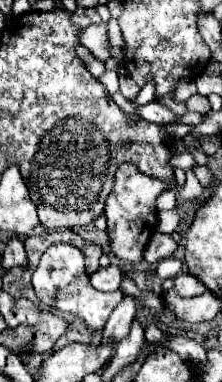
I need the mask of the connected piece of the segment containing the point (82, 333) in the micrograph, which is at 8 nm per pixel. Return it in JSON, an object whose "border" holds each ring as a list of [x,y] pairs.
{"border":[[[82,319],[79,322],[75,322],[75,327],[69,328],[68,331],[62,337],[60,341],[54,345],[54,349],[60,349],[72,341],[80,341],[80,343],[90,343],[92,341],[92,333],[88,330]]]}

